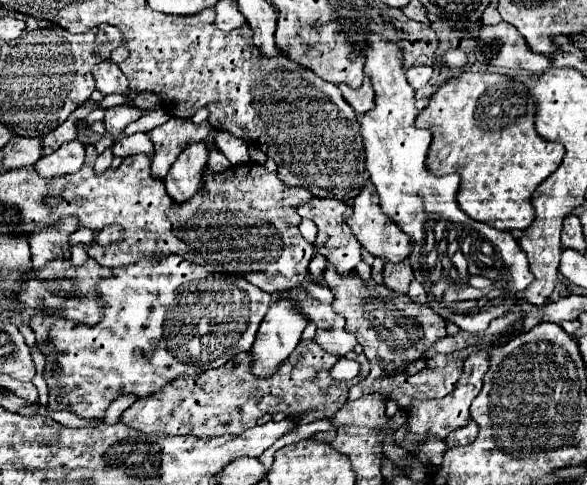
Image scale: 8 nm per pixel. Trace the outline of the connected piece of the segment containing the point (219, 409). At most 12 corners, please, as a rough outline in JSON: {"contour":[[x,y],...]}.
{"contour":[[314,339],[268,377],[252,353],[138,397],[148,435],[216,437],[286,413],[332,417],[370,371],[336,381]]}

